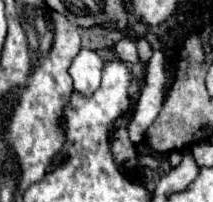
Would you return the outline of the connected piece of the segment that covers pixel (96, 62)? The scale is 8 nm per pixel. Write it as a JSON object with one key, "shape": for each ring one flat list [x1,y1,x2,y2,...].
{"shape":[[80,48,80,52,76,54,76,58,72,60,72,64,68,68,68,74,74,80,74,90,88,96,100,84,102,58,90,48]]}

